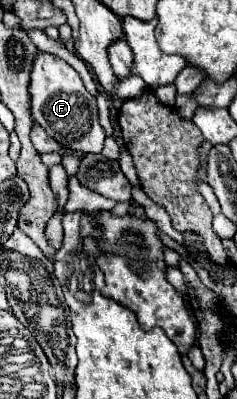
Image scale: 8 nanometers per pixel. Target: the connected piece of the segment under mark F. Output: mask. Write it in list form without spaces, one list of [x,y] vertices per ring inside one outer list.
[[[39,52],[31,70],[29,94],[31,94],[33,120],[39,126],[43,126],[51,138],[81,154],[101,152],[105,134],[97,120],[97,102],[85,90],[79,74],[65,60]]]

